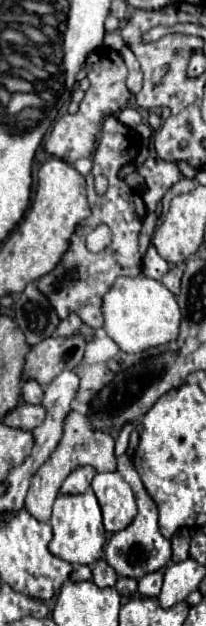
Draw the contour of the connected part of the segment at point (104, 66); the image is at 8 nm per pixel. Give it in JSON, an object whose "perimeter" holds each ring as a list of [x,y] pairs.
{"perimeter":[[[100,47],[98,51],[94,51],[88,57],[86,73],[90,79],[90,89],[86,91],[78,113],[64,115],[62,119],[58,119],[58,123],[52,127],[52,133],[46,141],[46,151],[58,159],[64,159],[66,163],[74,163],[76,159],[90,157],[96,147],[96,137],[98,137],[98,131],[102,129],[104,119],[110,113],[118,113],[130,99],[130,91],[126,87],[126,65],[118,51],[112,51],[106,47]]]}

